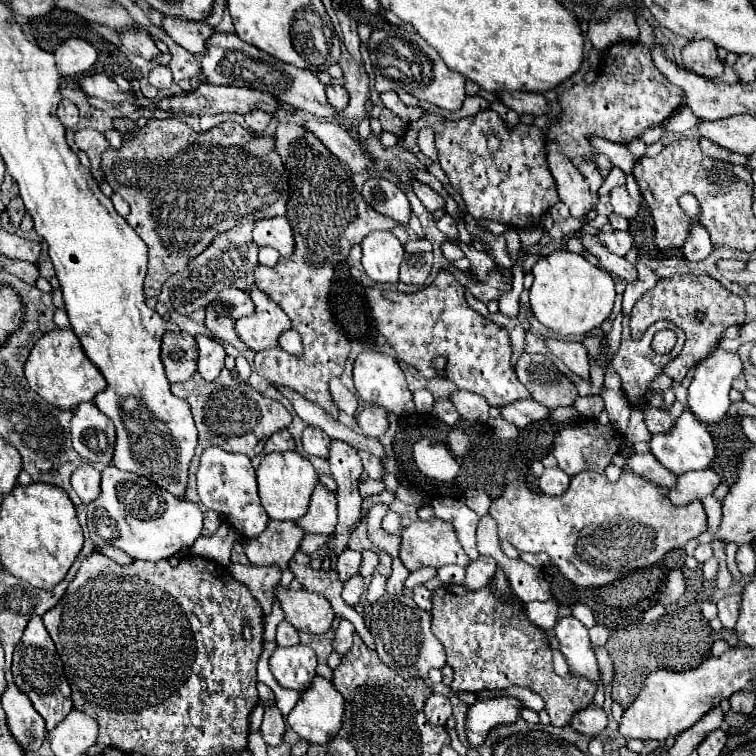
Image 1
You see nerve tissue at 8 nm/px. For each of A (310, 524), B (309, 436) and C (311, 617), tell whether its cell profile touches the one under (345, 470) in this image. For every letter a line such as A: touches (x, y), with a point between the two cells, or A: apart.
A: touches (337, 511)
B: touches (329, 448)
C: apart

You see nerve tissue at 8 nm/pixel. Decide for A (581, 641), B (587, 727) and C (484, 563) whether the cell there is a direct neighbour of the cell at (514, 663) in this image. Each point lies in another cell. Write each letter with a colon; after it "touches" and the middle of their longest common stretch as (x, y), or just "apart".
A: touches (584, 677)
B: touches (578, 711)
C: touches (477, 589)

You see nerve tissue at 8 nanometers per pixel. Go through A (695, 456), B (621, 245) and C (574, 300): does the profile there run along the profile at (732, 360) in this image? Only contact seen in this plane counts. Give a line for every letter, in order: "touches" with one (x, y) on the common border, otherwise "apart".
A: touches (697, 417)
B: apart
C: apart

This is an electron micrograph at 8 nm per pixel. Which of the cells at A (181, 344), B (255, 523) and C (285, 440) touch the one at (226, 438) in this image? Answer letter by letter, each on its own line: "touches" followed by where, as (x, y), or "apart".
A: touches (184, 381)
B: touches (222, 449)
C: touches (270, 435)

